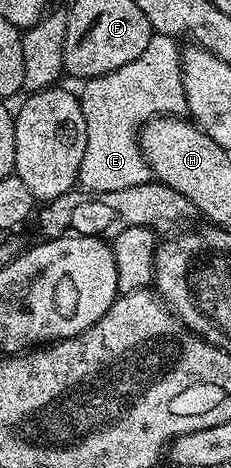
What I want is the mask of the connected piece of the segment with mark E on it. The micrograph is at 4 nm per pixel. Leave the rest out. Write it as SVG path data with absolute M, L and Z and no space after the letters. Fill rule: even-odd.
M154 34L148 41L148 46L135 61L130 61L127 65L122 65L120 69L113 70L106 75L97 75L95 78L83 82L82 91L79 92L81 101L81 112L84 114L85 129L88 131L88 144L85 145L84 159L81 161L81 173L79 175L79 184L89 192L102 194L104 192L118 192L120 189L134 188L136 185L147 183L151 180L152 172L146 165L146 160L142 156L142 148L139 144L141 127L147 120L157 117L161 114L181 114L186 108L186 95L183 93L182 68L181 68L181 50L176 45L177 40L171 35Z

